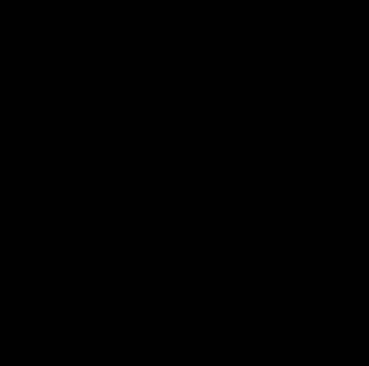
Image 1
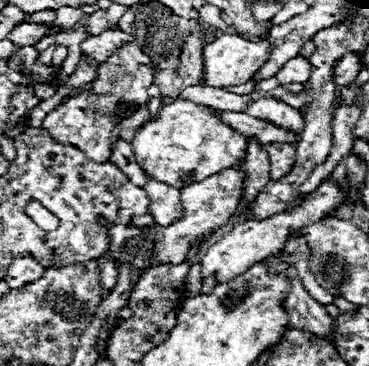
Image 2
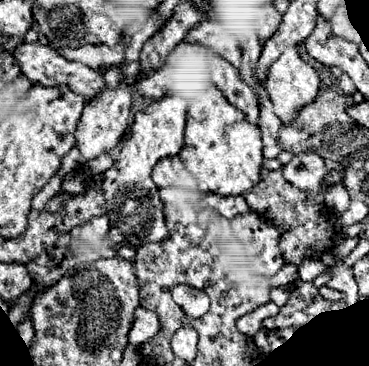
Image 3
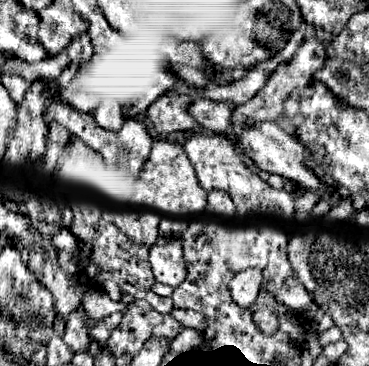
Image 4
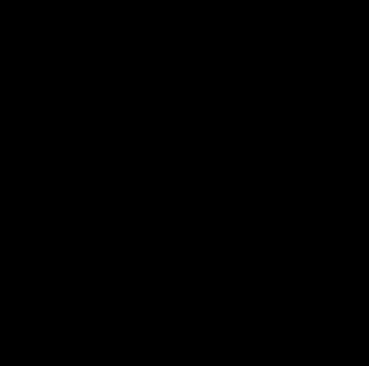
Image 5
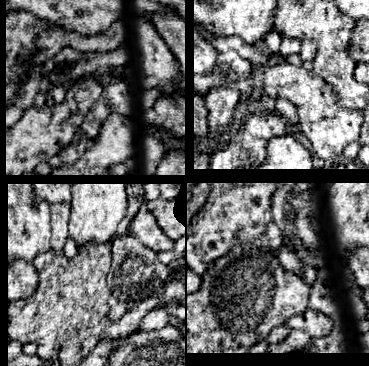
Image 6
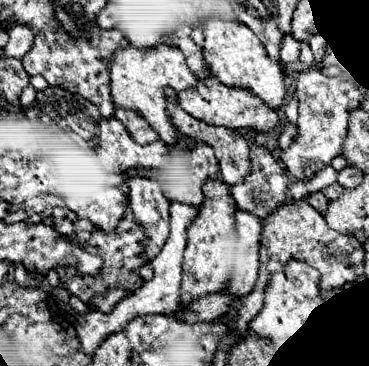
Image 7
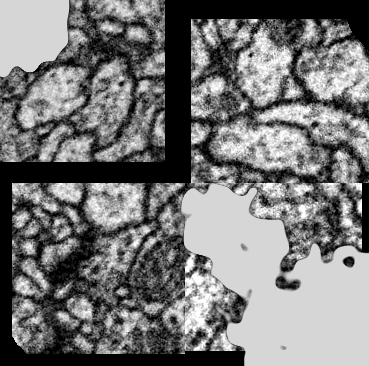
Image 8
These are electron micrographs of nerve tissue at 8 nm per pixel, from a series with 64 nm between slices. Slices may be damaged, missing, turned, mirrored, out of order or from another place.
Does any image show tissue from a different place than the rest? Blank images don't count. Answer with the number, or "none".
none

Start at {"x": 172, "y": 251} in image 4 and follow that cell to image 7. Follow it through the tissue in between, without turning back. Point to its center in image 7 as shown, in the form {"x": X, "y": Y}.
{"x": 109, "y": 17}

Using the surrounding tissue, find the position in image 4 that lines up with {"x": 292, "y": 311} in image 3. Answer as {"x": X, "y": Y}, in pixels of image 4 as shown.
{"x": 157, "y": 317}

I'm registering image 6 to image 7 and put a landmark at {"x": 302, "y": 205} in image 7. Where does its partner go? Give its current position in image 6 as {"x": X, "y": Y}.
{"x": 259, "y": 46}

